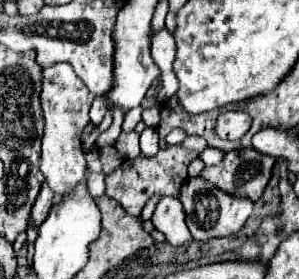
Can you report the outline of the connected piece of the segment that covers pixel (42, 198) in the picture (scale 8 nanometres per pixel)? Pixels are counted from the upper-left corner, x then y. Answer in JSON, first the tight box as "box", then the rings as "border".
{"box":[23,184,55,248],"border":[[[43,184],[41,192],[39,192],[39,196],[37,196],[37,202],[35,202],[35,206],[33,206],[33,210],[31,210],[31,226],[27,228],[27,242],[25,242],[23,248],[27,248],[29,244],[35,242],[37,230],[39,230],[41,222],[45,222],[49,210],[51,210],[51,206],[53,206],[53,200],[55,200],[55,198],[53,198],[51,190],[47,190],[47,186]]]}

